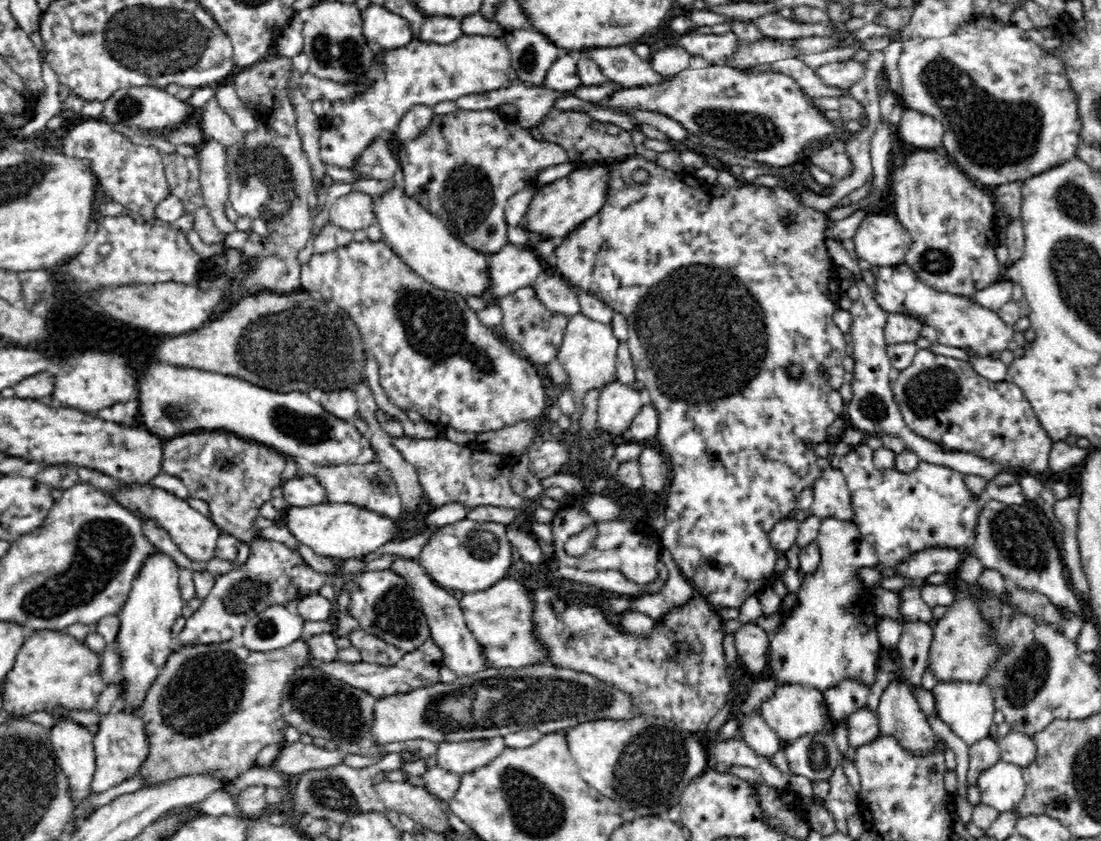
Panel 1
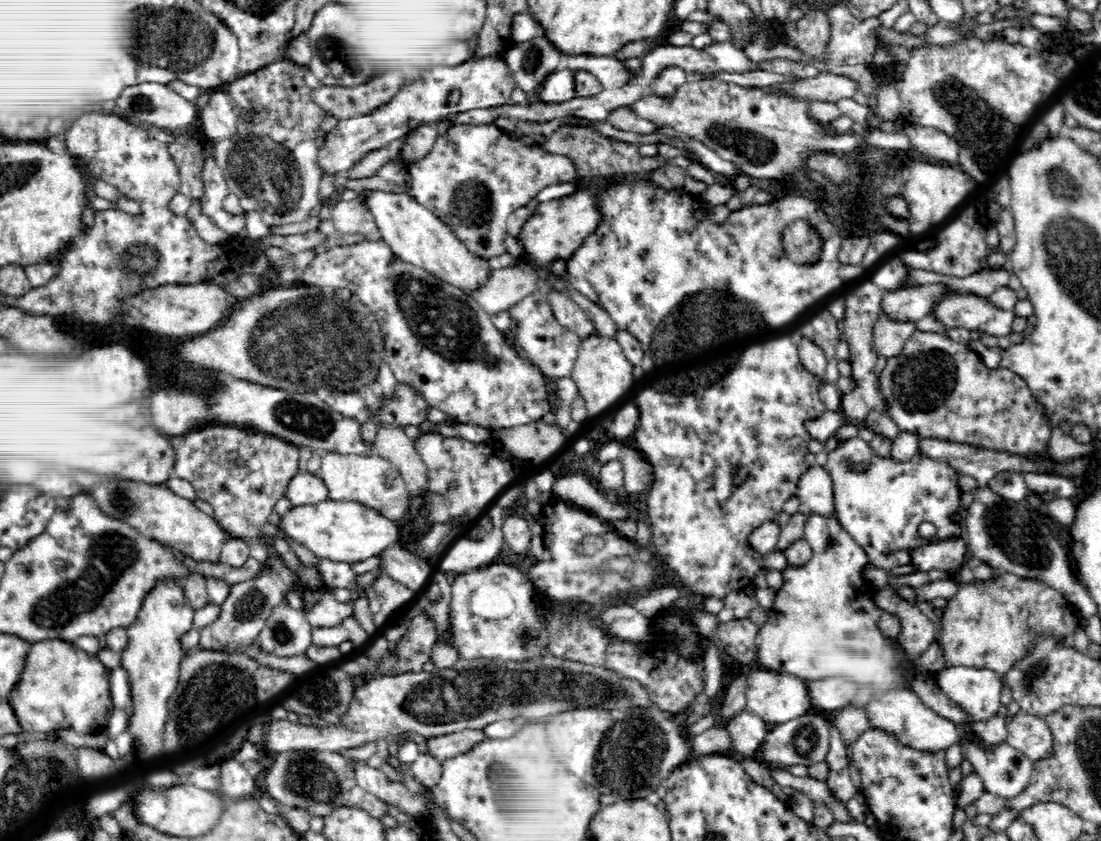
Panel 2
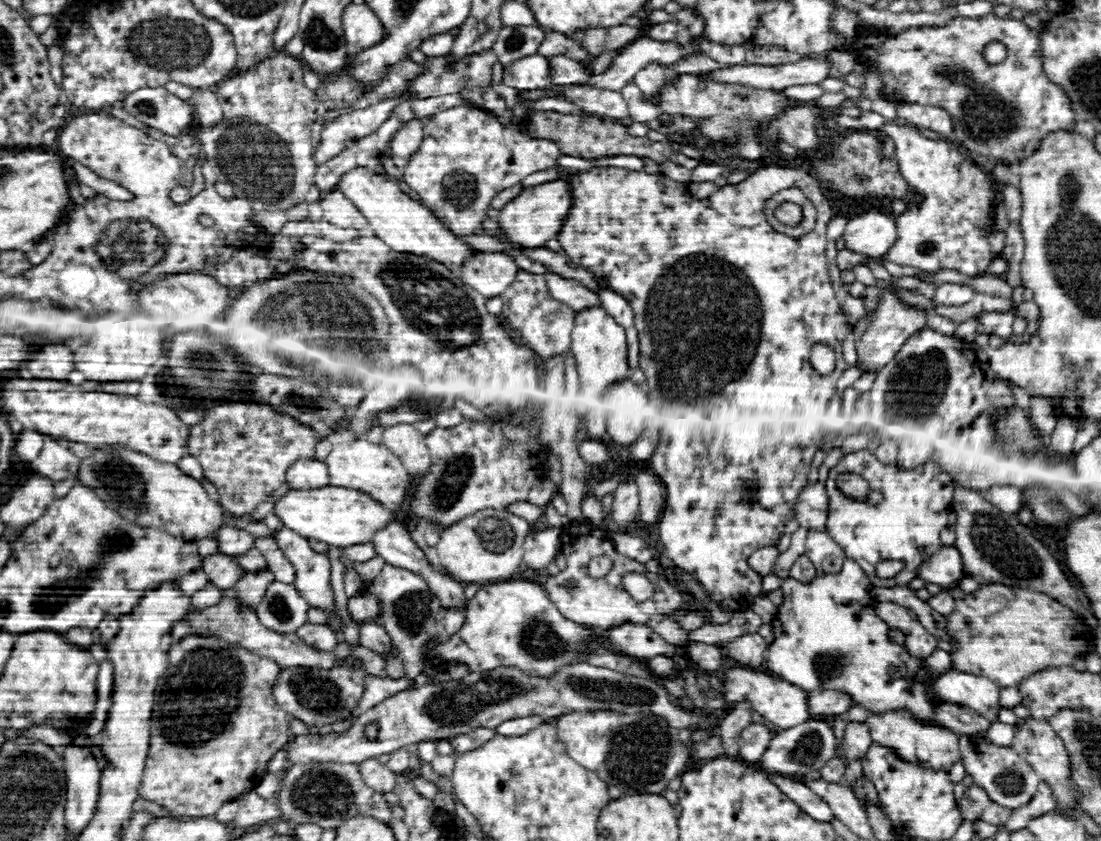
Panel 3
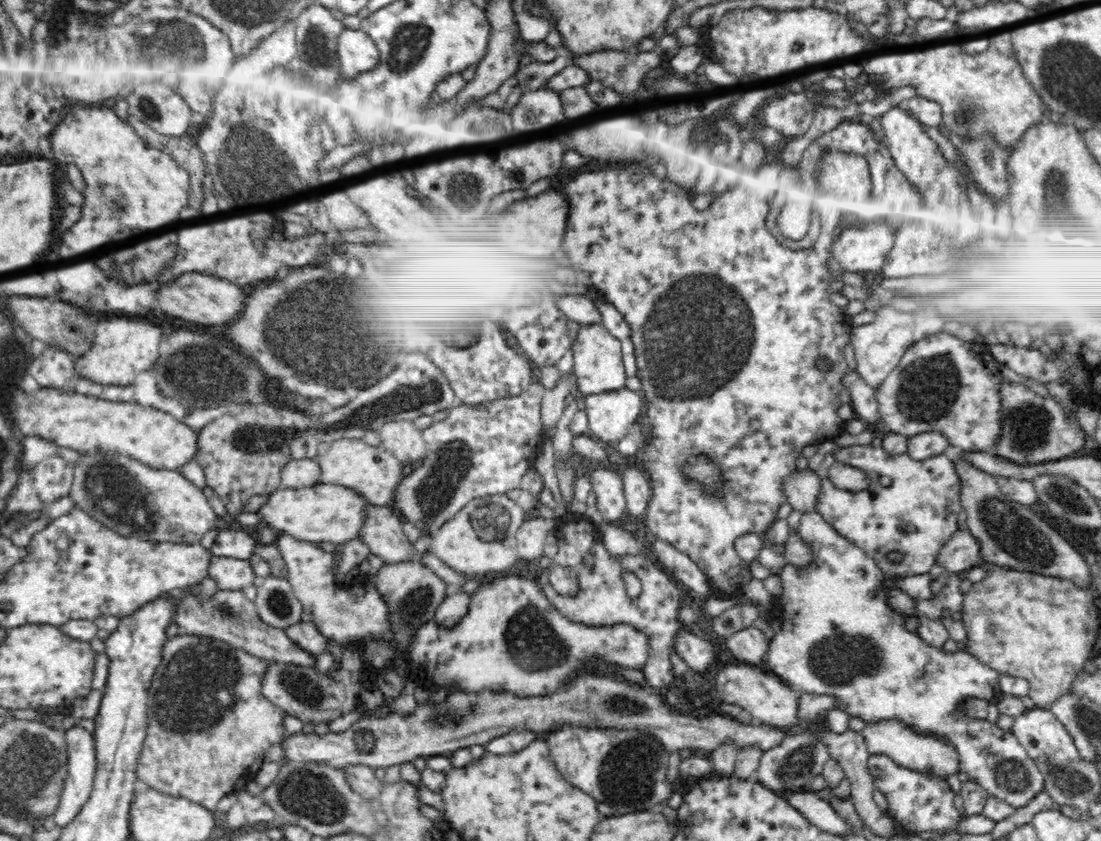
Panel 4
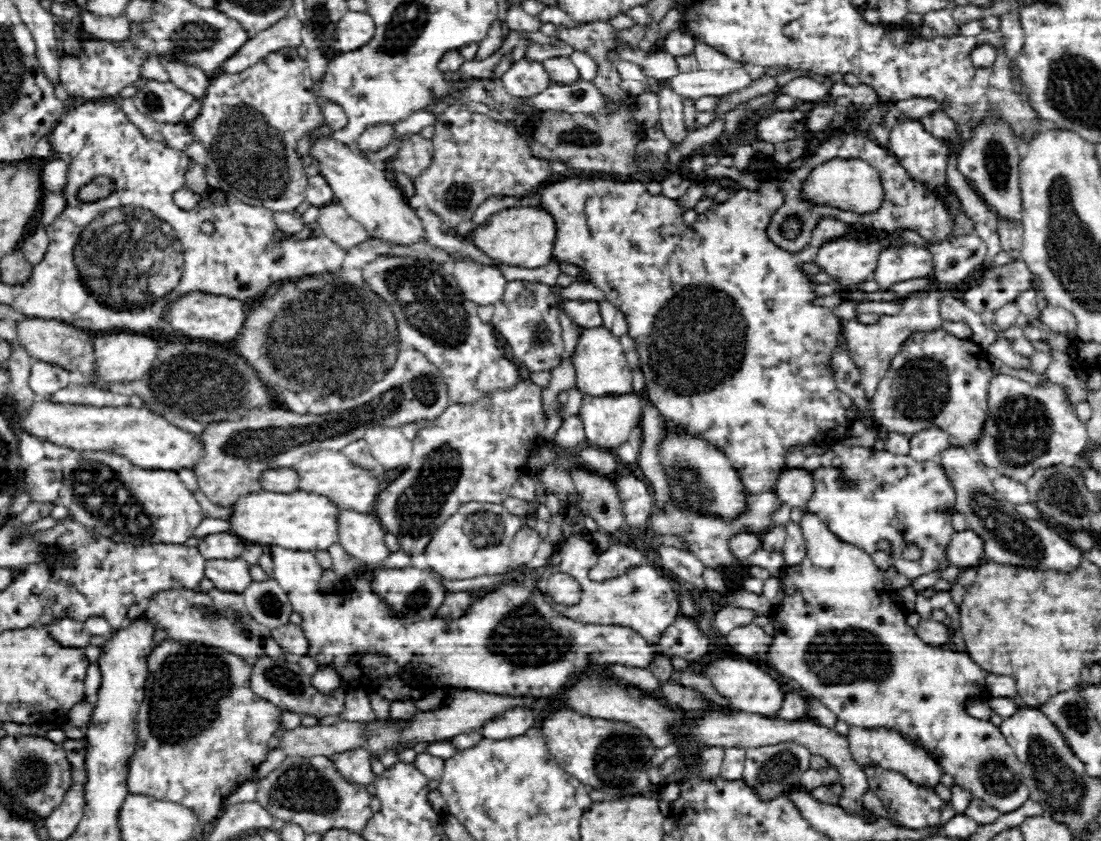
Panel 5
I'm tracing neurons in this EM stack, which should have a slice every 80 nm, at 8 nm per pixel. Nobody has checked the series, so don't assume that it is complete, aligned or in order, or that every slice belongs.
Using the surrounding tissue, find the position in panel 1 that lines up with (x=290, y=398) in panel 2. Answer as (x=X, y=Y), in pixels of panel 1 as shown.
(x=281, y=403)

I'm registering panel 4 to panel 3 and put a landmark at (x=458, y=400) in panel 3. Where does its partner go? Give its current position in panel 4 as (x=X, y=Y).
(x=452, y=400)

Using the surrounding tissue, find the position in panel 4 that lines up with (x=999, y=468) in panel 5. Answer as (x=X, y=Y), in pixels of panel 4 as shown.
(x=1001, y=466)

